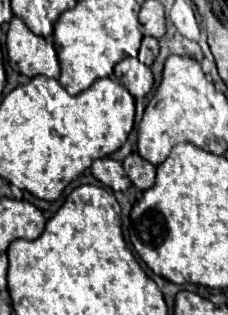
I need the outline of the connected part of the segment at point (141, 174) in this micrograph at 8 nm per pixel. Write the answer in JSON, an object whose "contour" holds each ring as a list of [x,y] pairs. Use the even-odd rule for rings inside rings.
{"contour":[[[137,152],[129,154],[123,160],[123,168],[125,168],[125,172],[131,178],[135,188],[147,190],[147,188],[153,186],[153,182],[155,182],[155,166],[149,164],[147,160],[143,160]]]}

